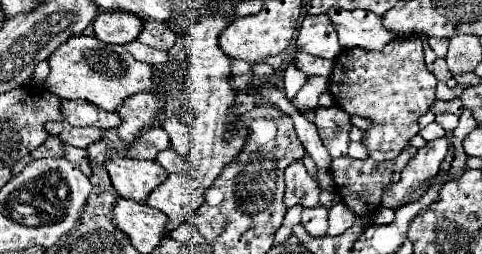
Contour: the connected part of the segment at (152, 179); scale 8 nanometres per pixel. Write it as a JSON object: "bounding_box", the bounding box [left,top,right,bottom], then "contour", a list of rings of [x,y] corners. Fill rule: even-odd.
{"bounding_box":[104,157,168,203],"contour":[[[112,157],[104,163],[116,193],[124,199],[134,199],[146,203],[150,191],[154,191],[168,173],[158,165],[158,161],[138,161],[130,157]]]}

